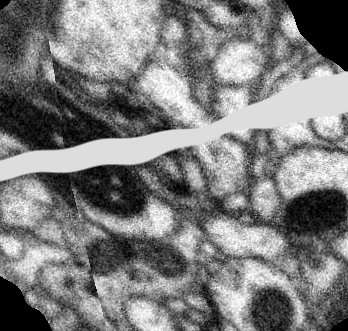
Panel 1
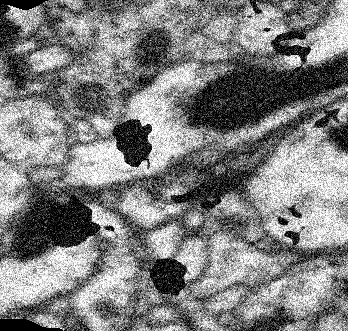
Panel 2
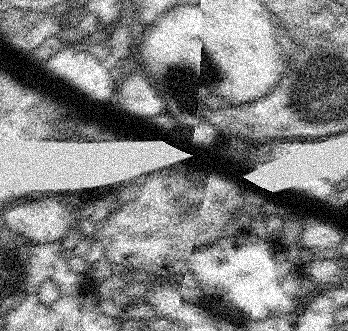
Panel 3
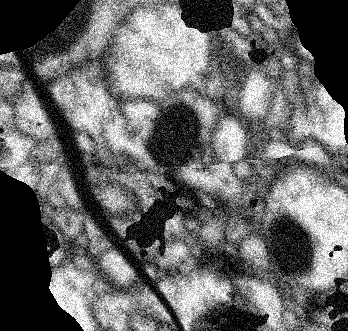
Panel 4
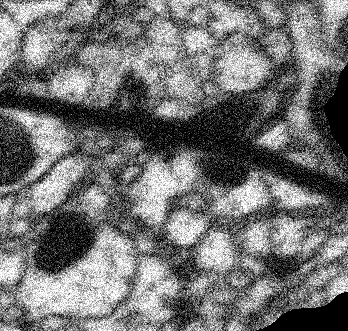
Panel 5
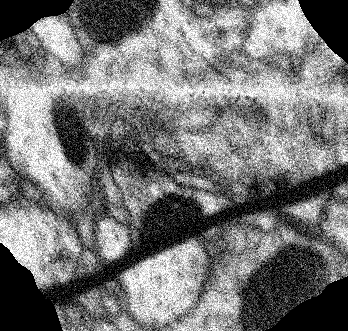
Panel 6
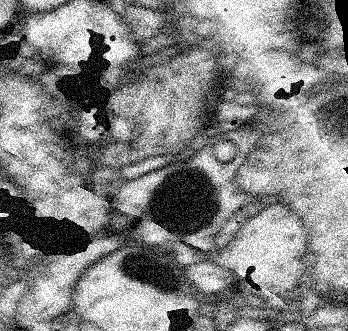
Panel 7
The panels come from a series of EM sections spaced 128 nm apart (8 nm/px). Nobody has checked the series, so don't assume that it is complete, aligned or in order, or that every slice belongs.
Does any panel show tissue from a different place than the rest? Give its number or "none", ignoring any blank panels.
none

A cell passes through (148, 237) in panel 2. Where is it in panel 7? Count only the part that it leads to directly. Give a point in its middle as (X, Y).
(205, 275)

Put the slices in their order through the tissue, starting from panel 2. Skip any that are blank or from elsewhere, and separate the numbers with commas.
2, 1, 5, 4, 6, 7, 3

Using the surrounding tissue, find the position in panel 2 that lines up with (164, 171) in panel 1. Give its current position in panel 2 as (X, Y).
(178, 164)

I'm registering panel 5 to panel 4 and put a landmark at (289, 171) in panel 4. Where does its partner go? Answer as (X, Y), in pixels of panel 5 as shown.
(146, 263)

